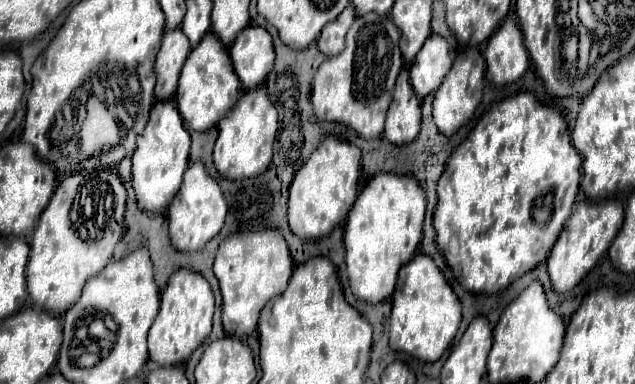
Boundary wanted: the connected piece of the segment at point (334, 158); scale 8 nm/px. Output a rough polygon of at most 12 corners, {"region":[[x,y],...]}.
{"region":[[325,136],[289,186],[289,226],[327,236],[357,198],[361,150]]}

